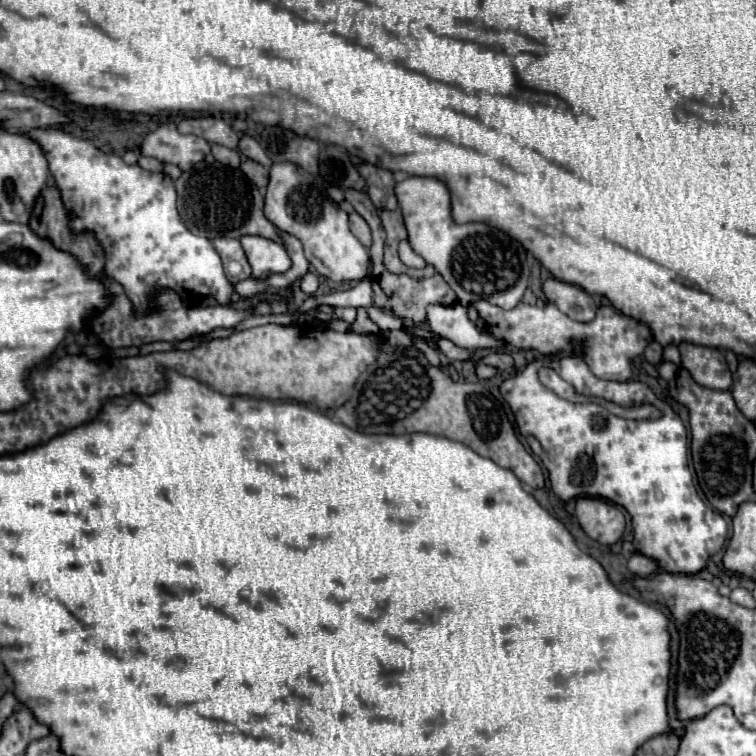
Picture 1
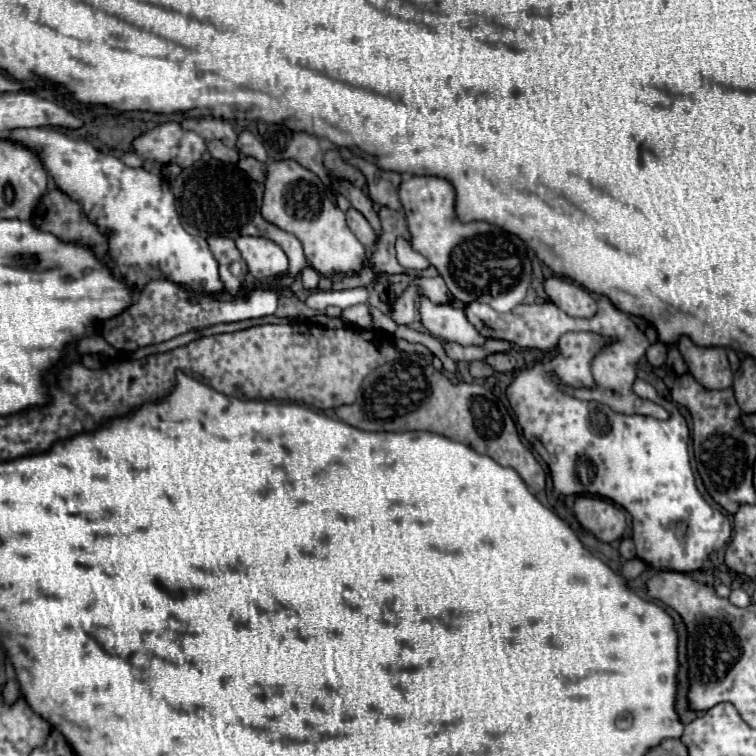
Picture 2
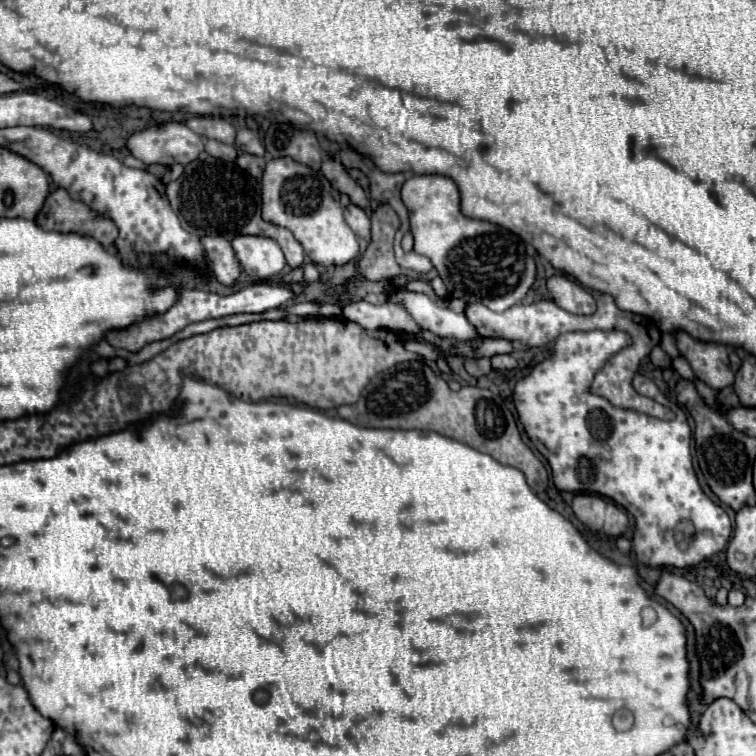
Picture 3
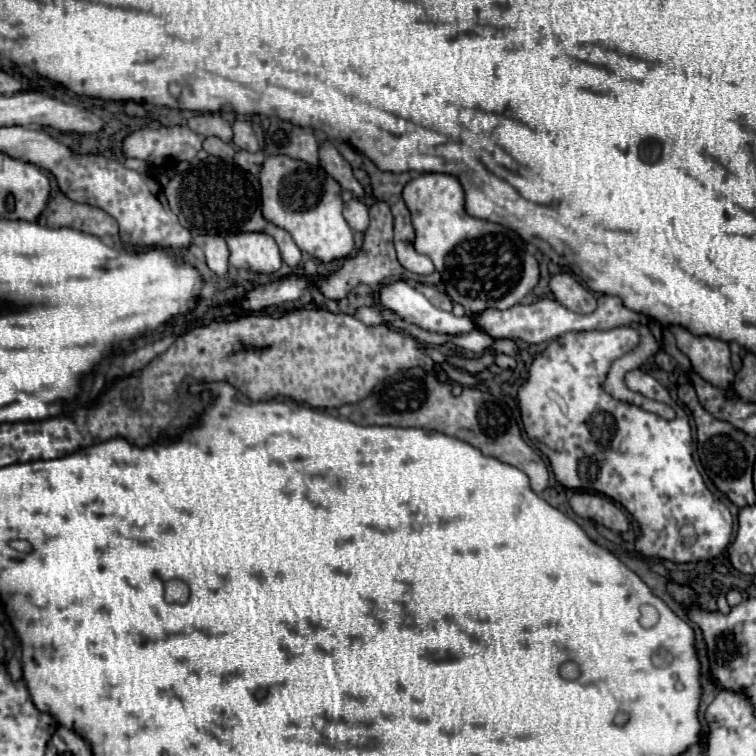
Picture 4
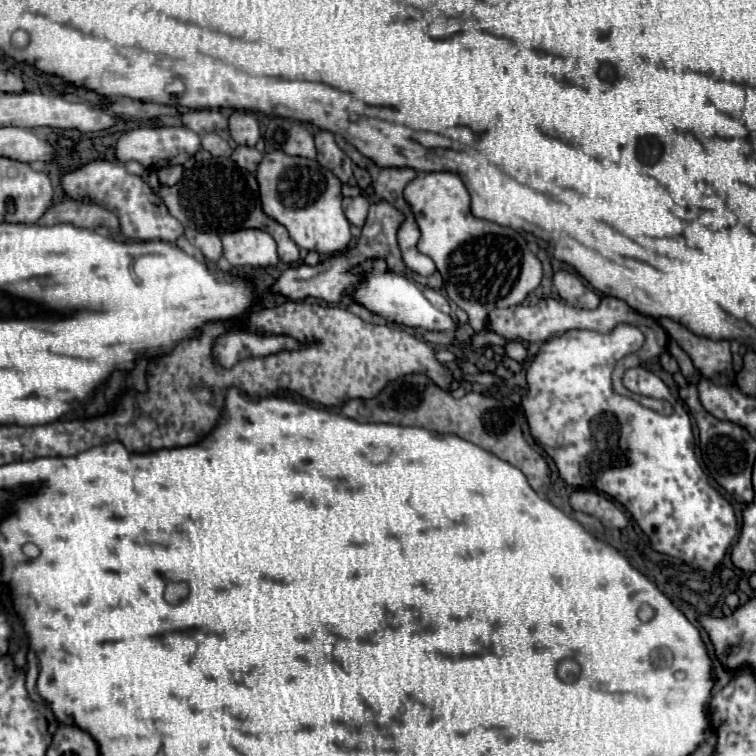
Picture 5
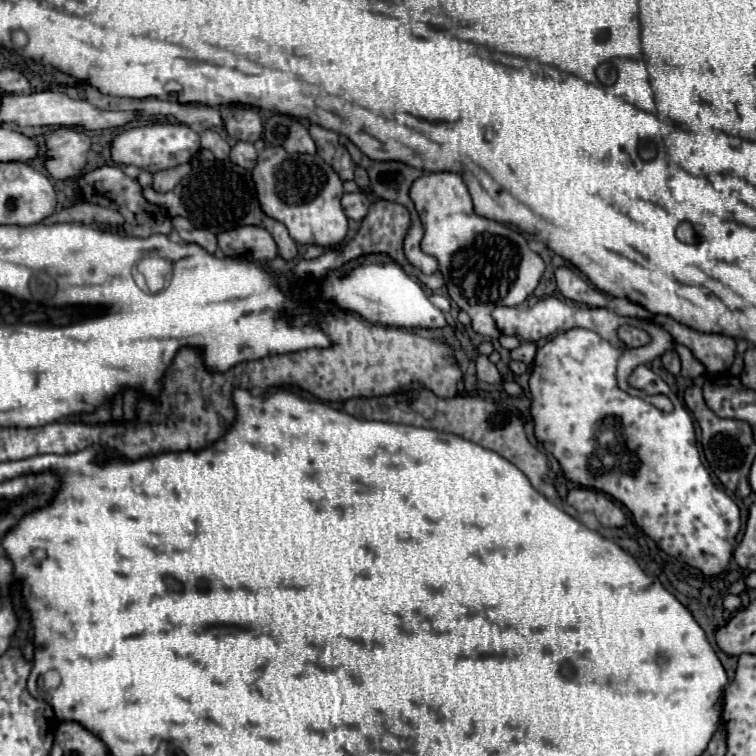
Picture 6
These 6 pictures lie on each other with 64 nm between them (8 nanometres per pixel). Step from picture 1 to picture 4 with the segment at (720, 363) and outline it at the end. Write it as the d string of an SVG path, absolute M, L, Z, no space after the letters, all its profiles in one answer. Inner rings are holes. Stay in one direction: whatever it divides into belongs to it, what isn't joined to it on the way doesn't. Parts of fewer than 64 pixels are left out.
M670 326L678 348L688 356L692 370L716 388L728 388L734 380L728 344L708 336L692 336L682 326Z

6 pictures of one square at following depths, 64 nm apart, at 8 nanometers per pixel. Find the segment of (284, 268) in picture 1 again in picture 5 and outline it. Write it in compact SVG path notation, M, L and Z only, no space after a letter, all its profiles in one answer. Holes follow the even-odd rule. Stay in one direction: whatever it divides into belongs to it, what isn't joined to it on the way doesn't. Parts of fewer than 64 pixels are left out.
M238 230L222 236L224 258L232 266L276 266L280 262L276 242L264 230Z

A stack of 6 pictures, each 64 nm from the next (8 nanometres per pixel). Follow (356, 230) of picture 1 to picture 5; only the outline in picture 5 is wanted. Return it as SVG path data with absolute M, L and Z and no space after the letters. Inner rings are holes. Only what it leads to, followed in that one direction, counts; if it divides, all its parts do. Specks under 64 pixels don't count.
M364 196L344 198L342 206L344 206L344 214L346 214L348 222L354 224L354 226L358 226L358 228L362 228L364 222L366 222L366 216L368 216L368 208L370 208L368 200Z

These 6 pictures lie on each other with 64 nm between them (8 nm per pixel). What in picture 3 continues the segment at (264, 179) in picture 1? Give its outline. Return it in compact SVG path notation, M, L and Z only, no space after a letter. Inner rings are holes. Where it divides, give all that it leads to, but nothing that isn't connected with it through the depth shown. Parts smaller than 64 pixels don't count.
M240 154L236 164L246 170L252 178L260 180L262 178L262 172L264 172L264 166L266 166L266 160L260 158L260 156L252 156L252 154Z

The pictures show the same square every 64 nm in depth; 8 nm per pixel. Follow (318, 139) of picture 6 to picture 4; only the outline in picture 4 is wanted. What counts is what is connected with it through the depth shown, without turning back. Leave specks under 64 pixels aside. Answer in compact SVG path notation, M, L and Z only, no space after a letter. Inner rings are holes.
M324 142L320 146L320 166L342 186L342 190L352 192L356 200L364 200L364 190L358 184L358 180L352 176L350 164L338 154L332 142Z

